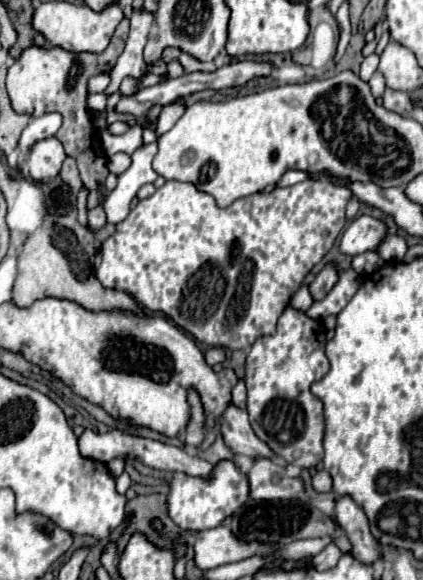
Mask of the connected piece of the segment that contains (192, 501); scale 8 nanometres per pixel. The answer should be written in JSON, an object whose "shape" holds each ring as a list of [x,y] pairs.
{"shape":[[[223,460],[219,464],[215,464],[215,474],[211,482],[205,482],[201,478],[193,478],[187,474],[173,474],[171,480],[171,490],[167,494],[167,508],[169,508],[169,516],[183,528],[187,530],[187,516],[229,516],[233,512],[237,512],[249,498],[249,484],[247,480],[241,476],[239,468],[229,462]]]}

